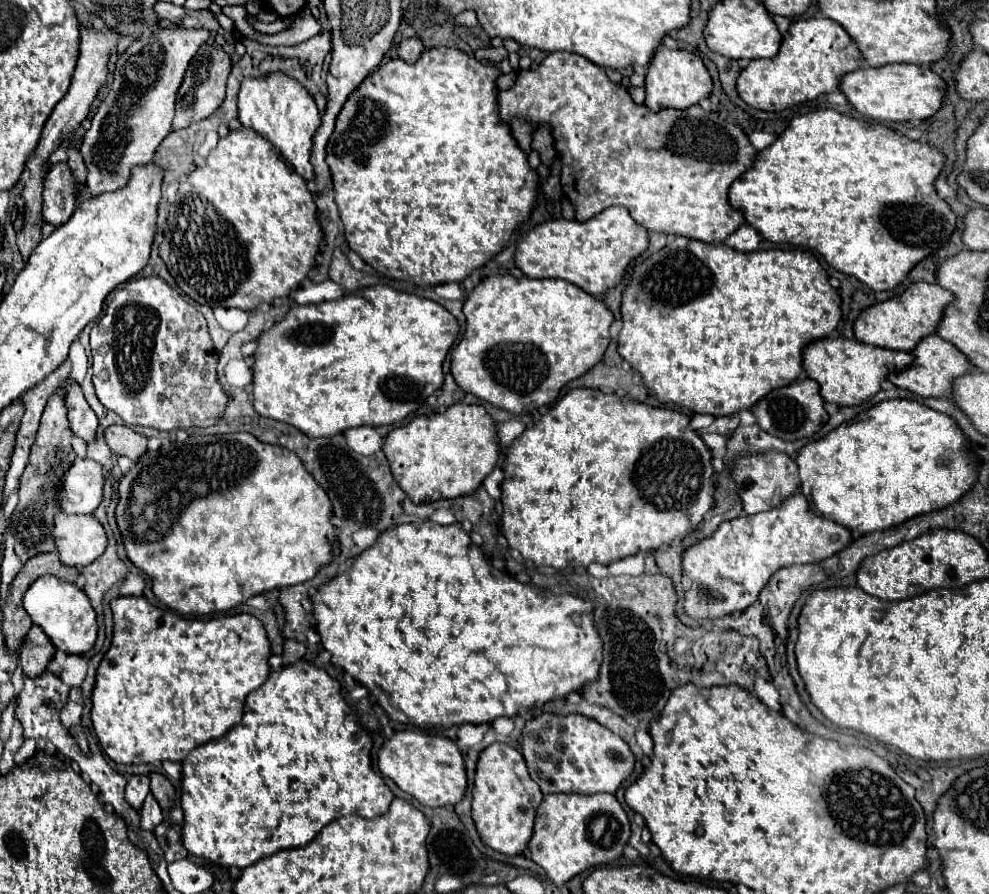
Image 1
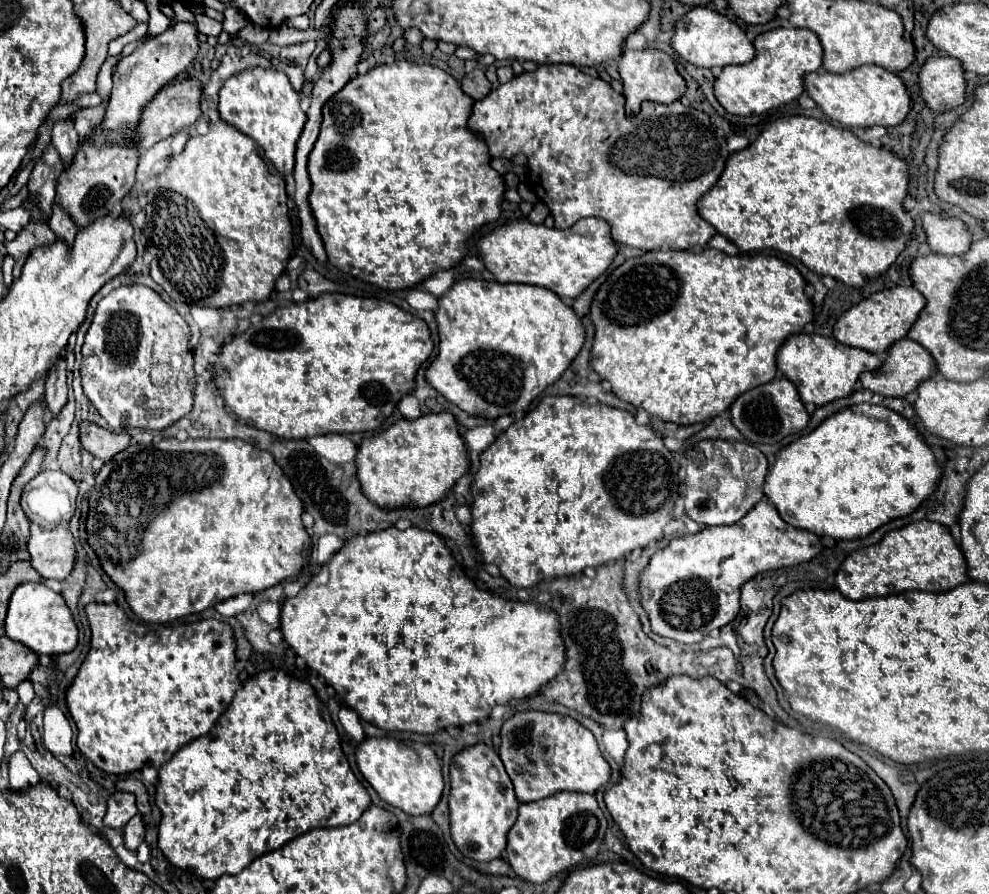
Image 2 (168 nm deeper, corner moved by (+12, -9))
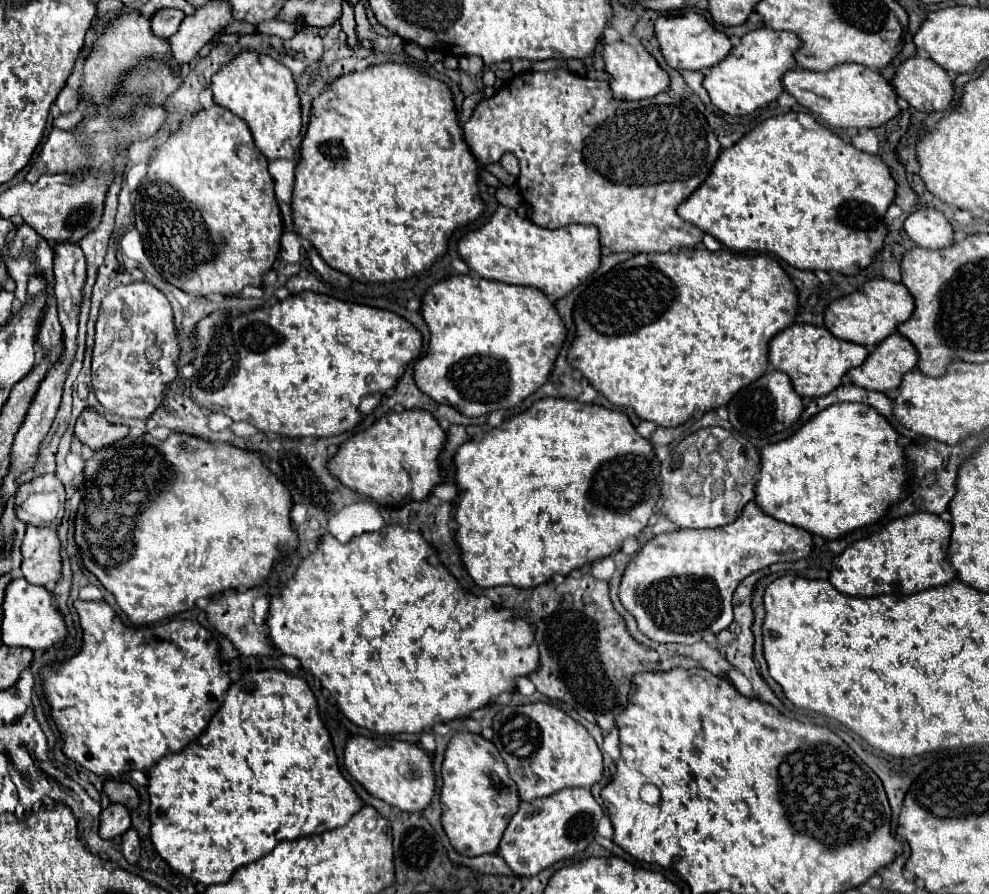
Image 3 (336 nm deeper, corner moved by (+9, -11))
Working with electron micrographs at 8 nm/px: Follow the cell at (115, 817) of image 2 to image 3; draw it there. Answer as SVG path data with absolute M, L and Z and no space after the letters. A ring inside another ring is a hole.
M108 805L100 813L100 829L98 835L102 839L114 839L120 837L124 831L130 829L130 813L126 807L120 805Z

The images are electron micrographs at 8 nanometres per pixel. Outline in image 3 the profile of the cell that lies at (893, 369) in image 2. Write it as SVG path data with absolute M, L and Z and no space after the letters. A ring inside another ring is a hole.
M892 333L874 347L862 365L848 369L848 377L852 377L852 383L858 387L884 393L888 389L896 389L902 375L916 369L916 365L918 353L912 343L900 333Z

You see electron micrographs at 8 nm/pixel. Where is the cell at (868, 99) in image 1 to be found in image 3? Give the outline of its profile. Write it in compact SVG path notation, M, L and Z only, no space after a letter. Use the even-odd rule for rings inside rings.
M840 63L824 73L816 73L808 69L804 71L790 69L782 77L782 85L786 93L790 93L802 107L816 113L830 127L840 127L840 129L880 127L882 123L896 117L900 111L896 105L898 97L892 85L878 71L872 71L864 65Z

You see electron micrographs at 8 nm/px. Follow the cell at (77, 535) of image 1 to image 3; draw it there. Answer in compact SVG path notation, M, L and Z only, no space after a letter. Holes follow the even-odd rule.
M26 527L22 541L22 575L32 585L54 583L60 577L62 557L56 529Z

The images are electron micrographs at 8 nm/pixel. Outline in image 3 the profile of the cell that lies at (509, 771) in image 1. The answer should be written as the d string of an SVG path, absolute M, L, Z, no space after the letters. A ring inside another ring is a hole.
M468 731L454 733L446 747L440 801L446 807L446 811L442 811L444 833L448 835L450 845L466 857L496 853L508 819L512 819L520 803L518 787L510 779L496 747L482 735Z

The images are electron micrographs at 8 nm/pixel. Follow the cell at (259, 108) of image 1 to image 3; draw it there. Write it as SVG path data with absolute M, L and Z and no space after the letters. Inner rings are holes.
M240 51L236 59L226 63L212 77L210 89L214 93L216 103L228 107L234 115L248 123L254 143L264 157L292 159L296 155L292 141L298 139L302 131L302 119L300 97L288 67L284 67L270 55L262 55L256 51Z

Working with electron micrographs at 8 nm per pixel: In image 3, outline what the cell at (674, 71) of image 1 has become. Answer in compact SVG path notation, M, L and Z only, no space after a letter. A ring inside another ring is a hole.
M626 41L606 43L602 49L602 57L604 57L604 71L610 75L610 89L616 99L638 101L638 99L654 97L668 89L670 79L666 71L660 69L656 59L642 45L630 45Z

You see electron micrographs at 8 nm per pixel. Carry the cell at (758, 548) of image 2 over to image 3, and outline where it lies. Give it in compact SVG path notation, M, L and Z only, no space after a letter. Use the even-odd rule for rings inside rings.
M752 501L736 521L724 527L652 537L626 565L620 601L648 639L690 645L700 641L702 633L718 633L732 623L732 593L744 577L778 561L804 559L810 551L812 535L808 531L766 515Z

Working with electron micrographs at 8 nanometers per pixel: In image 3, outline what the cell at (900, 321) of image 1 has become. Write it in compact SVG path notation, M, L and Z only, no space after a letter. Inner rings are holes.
M870 279L858 291L834 299L824 311L824 325L838 339L872 349L876 347L876 343L892 335L896 327L912 315L912 311L914 311L914 299L902 283L894 283L888 279Z

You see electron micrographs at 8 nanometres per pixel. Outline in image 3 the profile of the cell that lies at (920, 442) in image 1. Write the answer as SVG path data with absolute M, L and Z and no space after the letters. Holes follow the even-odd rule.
M830 405L792 437L760 451L762 469L754 501L778 521L826 539L876 523L904 491L904 449L896 439L892 425L870 405Z

